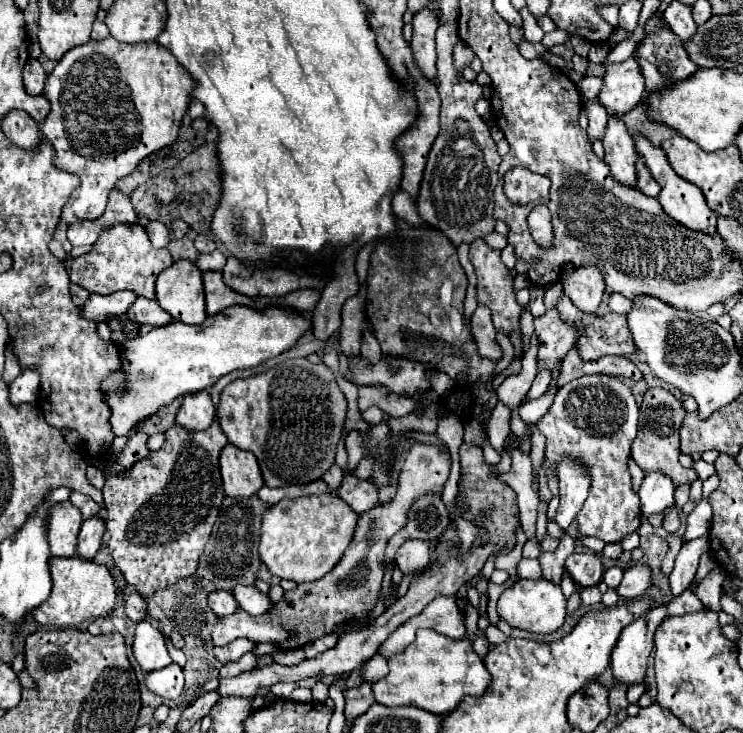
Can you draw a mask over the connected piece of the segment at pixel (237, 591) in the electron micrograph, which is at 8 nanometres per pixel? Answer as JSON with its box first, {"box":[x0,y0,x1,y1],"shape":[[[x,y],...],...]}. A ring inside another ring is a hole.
{"box":[234,585,272,615],"shape":[[[238,585],[234,587],[234,597],[238,601],[238,605],[250,613],[250,615],[264,615],[270,607],[272,607],[272,601],[268,595],[264,595],[258,587],[244,587],[244,585]]]}

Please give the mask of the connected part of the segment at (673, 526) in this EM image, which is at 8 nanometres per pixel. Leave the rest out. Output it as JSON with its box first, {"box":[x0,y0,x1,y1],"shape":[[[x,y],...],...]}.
{"box":[662,507,680,533],"shape":[[[672,507],[672,509],[668,511],[668,515],[664,517],[662,527],[664,527],[668,533],[676,533],[676,531],[678,531],[678,525],[680,525],[680,517],[678,517],[676,507]]]}

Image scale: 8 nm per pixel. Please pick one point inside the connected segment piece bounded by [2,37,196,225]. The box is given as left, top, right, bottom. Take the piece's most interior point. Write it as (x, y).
(113, 103)

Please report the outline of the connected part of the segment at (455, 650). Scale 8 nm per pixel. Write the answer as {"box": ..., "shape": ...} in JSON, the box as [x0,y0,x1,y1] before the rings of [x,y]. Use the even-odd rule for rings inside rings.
{"box":[372,629,490,715],"shape":[[[420,629],[416,641],[408,645],[404,653],[388,659],[388,667],[390,673],[372,685],[376,701],[386,707],[414,705],[430,713],[448,715],[464,697],[480,697],[490,683],[490,673],[482,659],[472,651],[468,639],[456,641],[432,629]]]}

